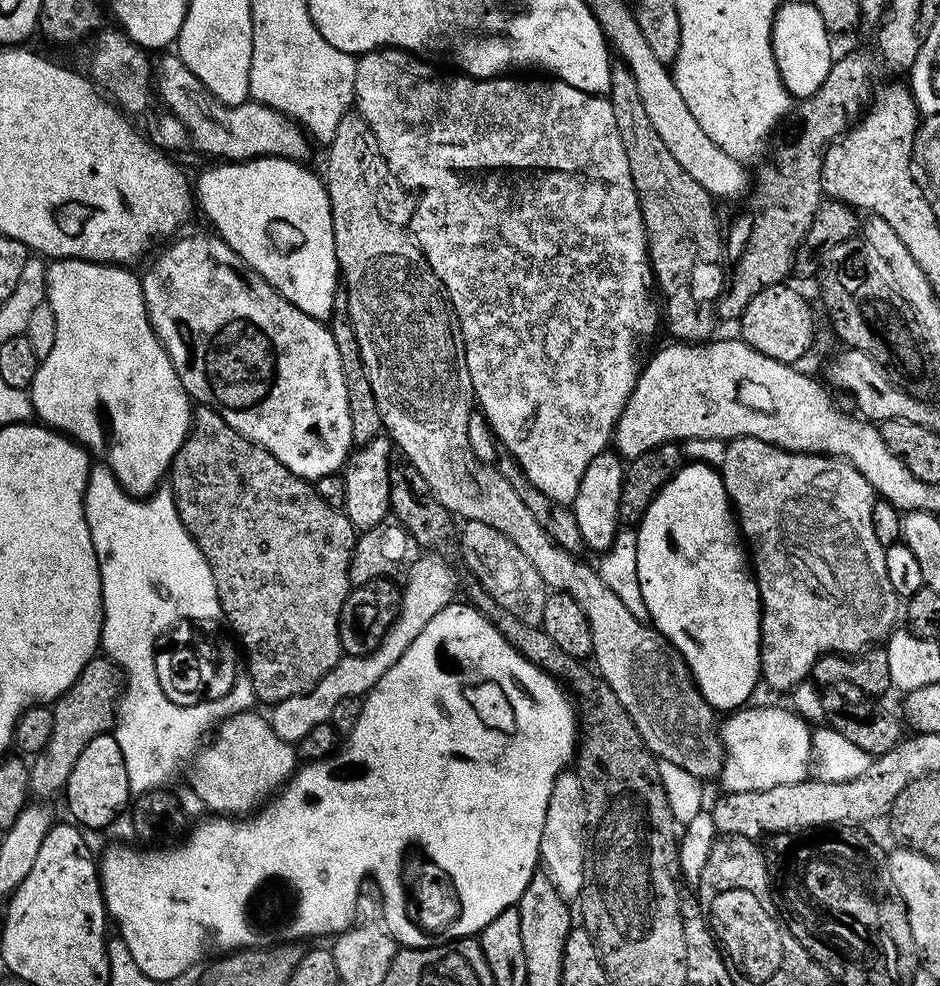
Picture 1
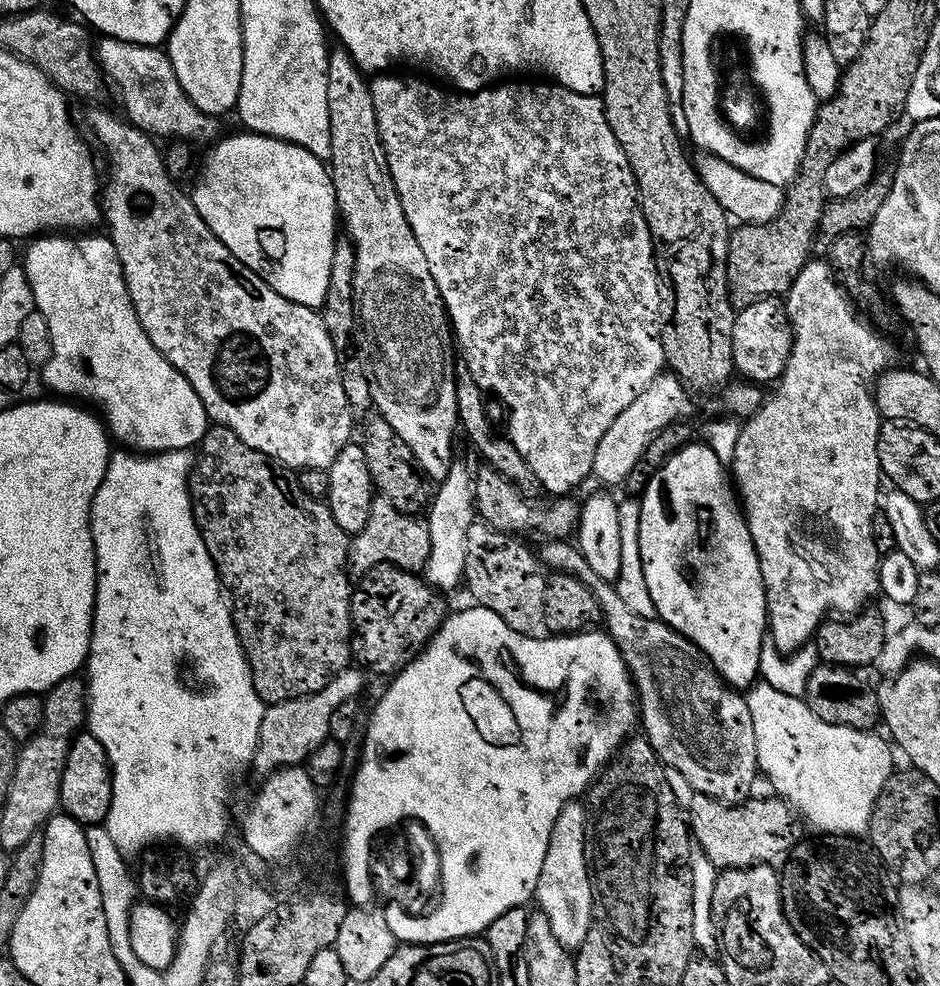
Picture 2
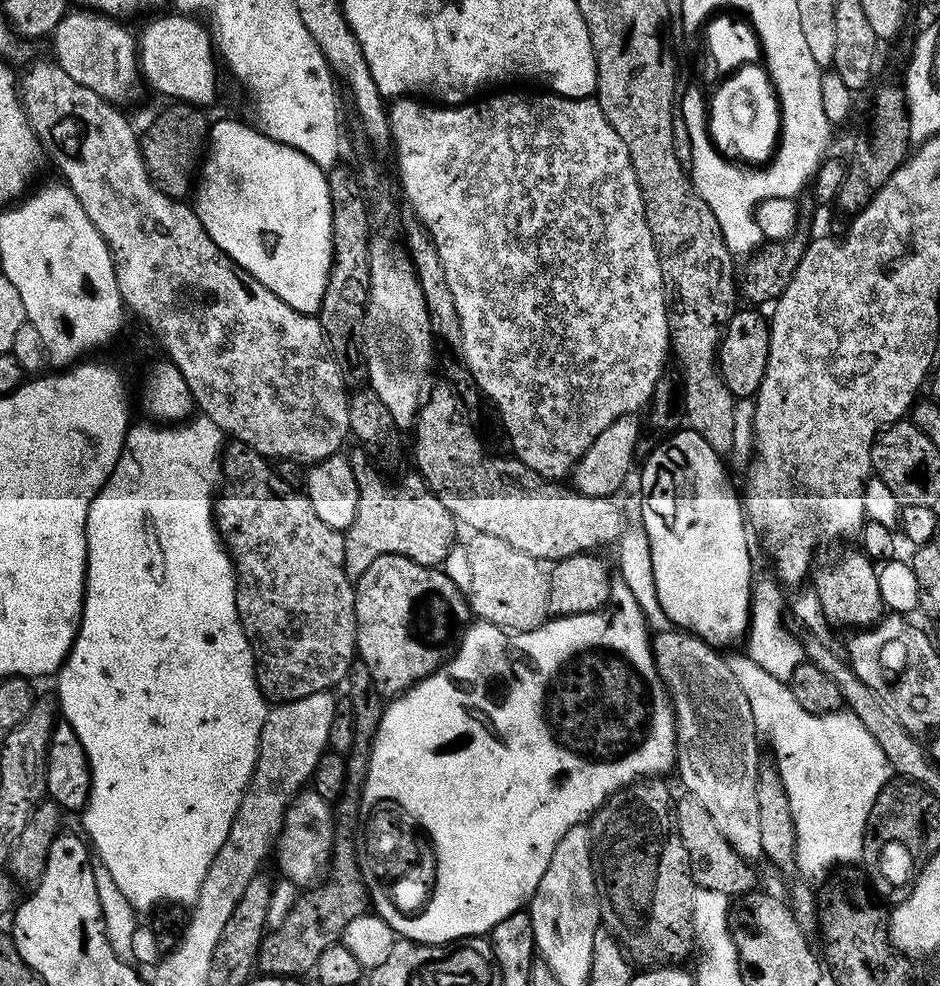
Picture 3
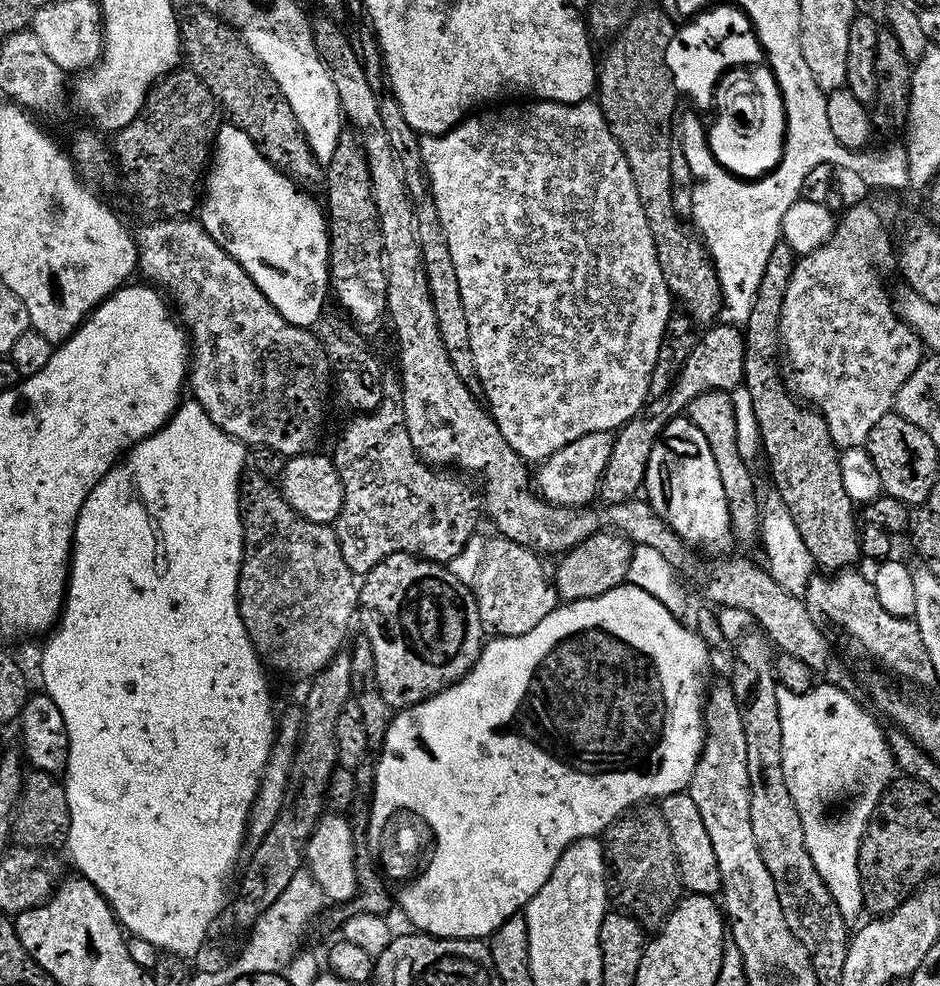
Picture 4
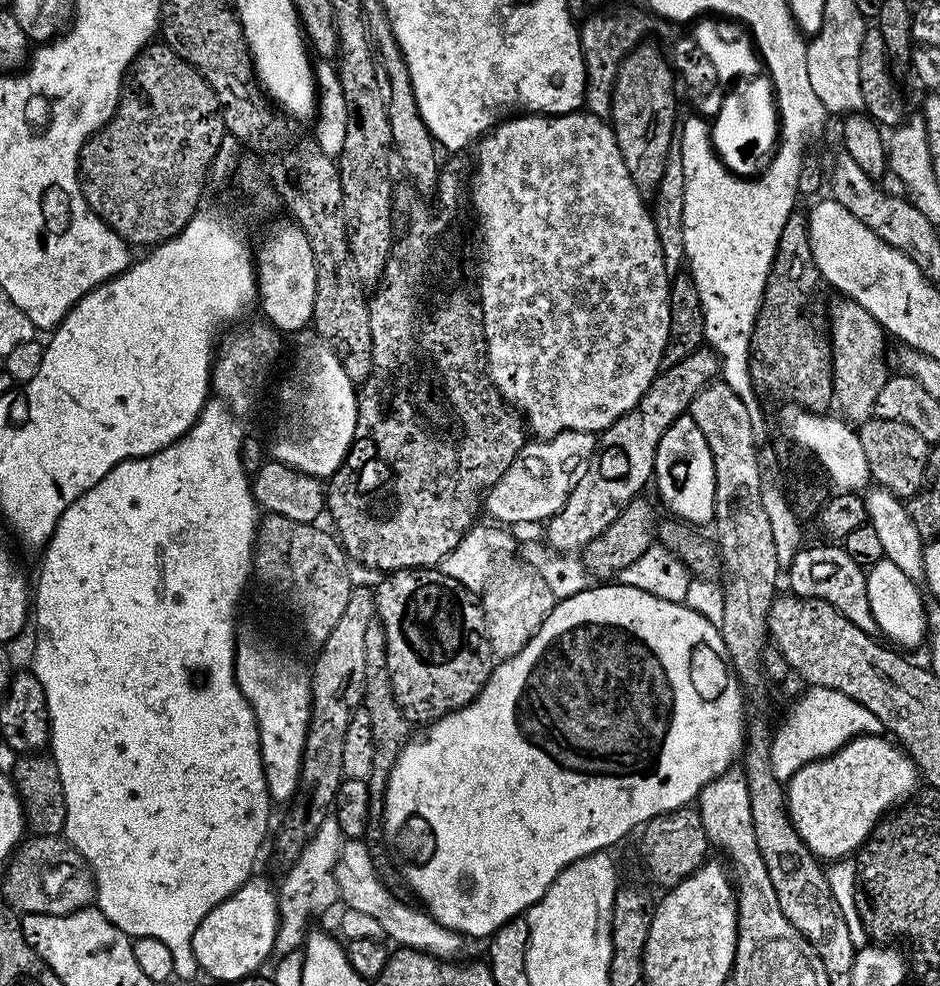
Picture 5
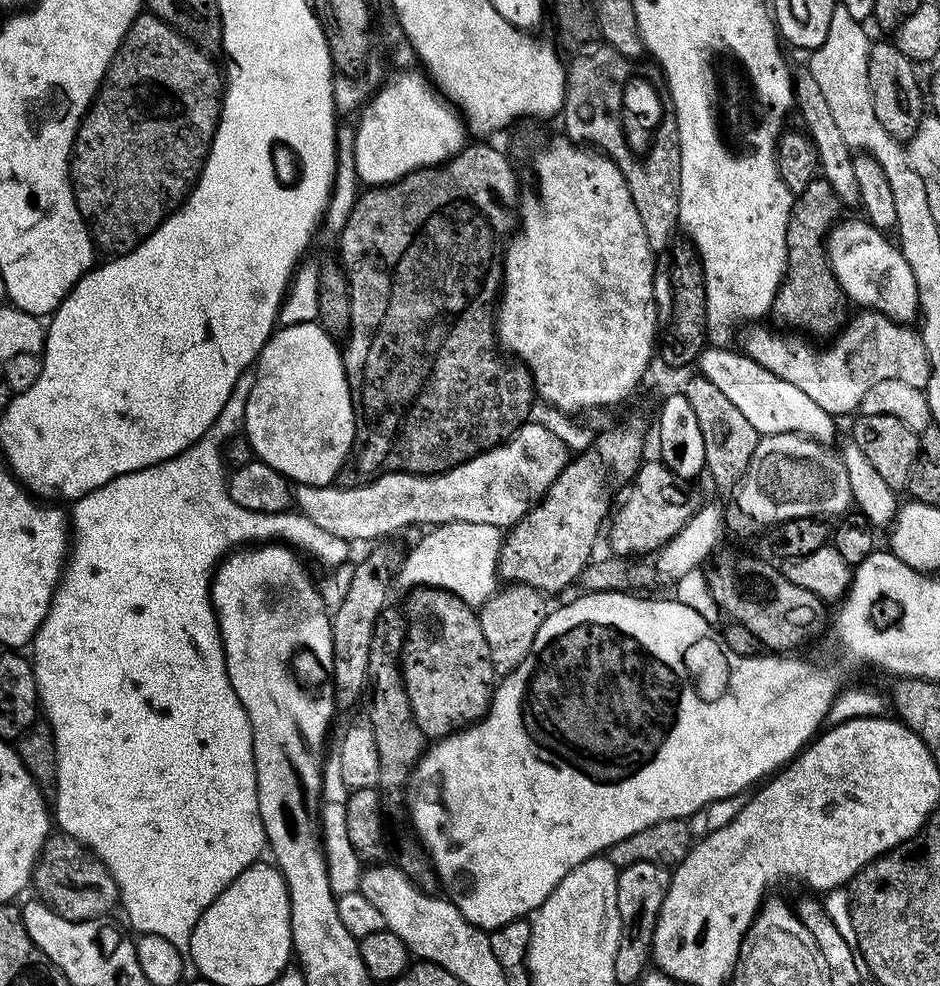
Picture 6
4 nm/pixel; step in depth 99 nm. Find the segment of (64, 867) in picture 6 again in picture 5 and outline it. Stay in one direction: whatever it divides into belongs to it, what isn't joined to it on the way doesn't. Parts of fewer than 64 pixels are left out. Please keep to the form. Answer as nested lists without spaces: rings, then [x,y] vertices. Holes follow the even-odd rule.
[[[29,835],[13,852],[12,859],[8,861],[8,867],[3,869],[2,876],[4,876],[3,899],[21,914],[33,912],[34,914],[65,916],[80,908],[89,907],[96,899],[96,879],[92,868],[84,861],[82,854],[78,854],[76,847],[63,835]]]

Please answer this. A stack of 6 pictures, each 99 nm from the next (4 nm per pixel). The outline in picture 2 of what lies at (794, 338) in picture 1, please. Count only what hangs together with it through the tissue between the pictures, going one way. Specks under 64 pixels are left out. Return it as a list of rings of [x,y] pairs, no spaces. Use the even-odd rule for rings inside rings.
[[[765,298],[763,300],[755,300],[749,304],[743,305],[736,312],[734,318],[734,330],[732,331],[732,366],[733,369],[745,381],[755,382],[757,385],[764,386],[767,380],[775,382],[780,379],[784,372],[786,362],[790,358],[790,350],[792,349],[792,323],[788,321],[788,313],[783,303],[779,304],[779,299]]]

